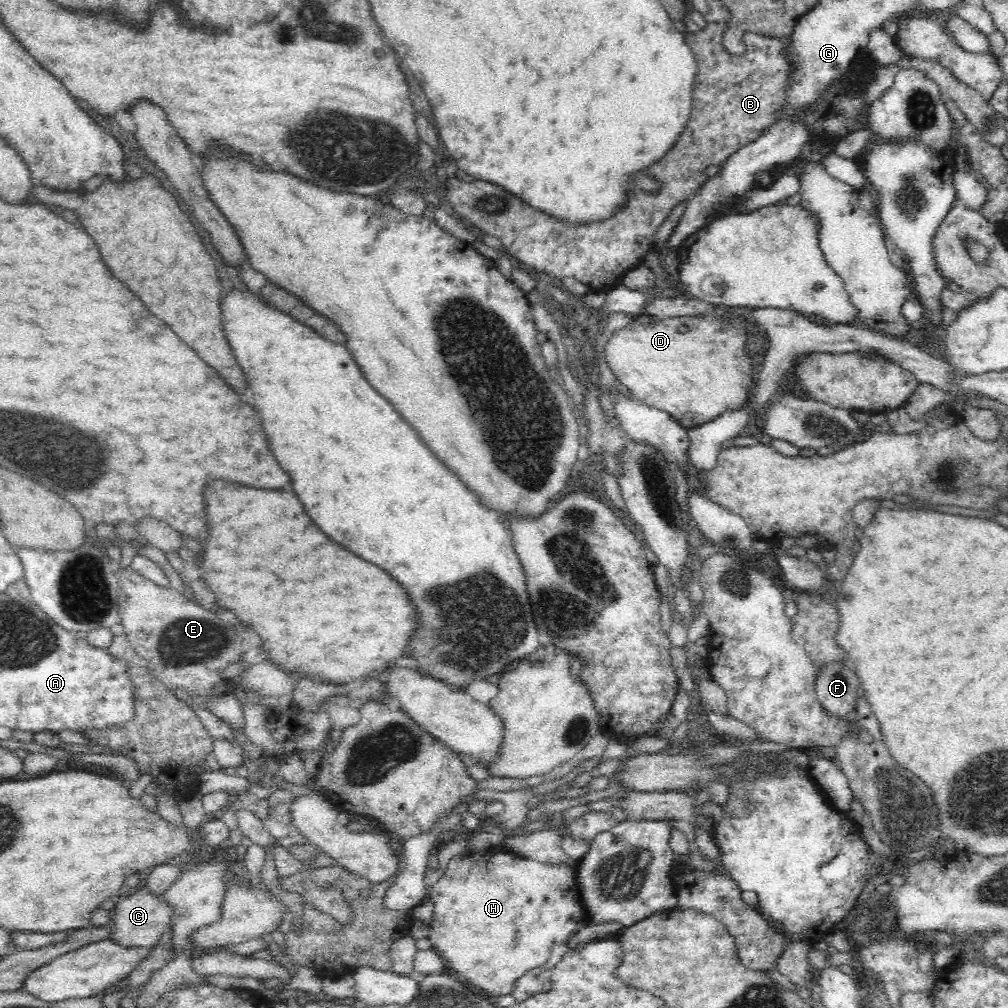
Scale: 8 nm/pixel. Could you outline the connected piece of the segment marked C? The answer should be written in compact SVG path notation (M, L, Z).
M146 887L134 891L126 891L116 899L116 906L112 911L110 926L114 939L121 946L129 948L150 948L160 944L160 936L172 926L173 909L162 895L153 894Z

